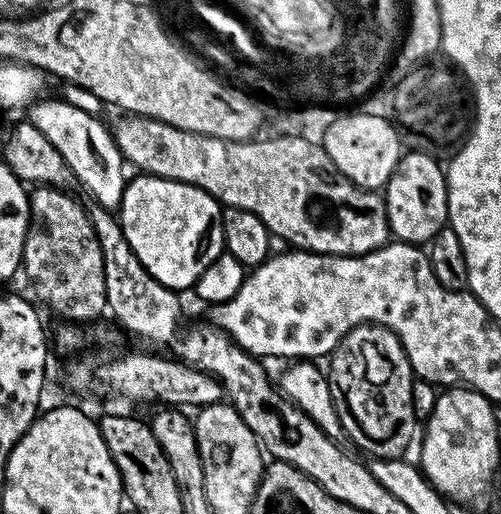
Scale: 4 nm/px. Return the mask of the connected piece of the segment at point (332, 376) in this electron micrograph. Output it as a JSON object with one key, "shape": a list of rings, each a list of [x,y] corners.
{"shape":[[[359,324],[338,342],[328,362],[326,375],[332,405],[340,415],[344,436],[369,452],[369,457],[381,460],[403,457],[418,421],[412,405],[414,373],[400,339],[380,324]]]}

